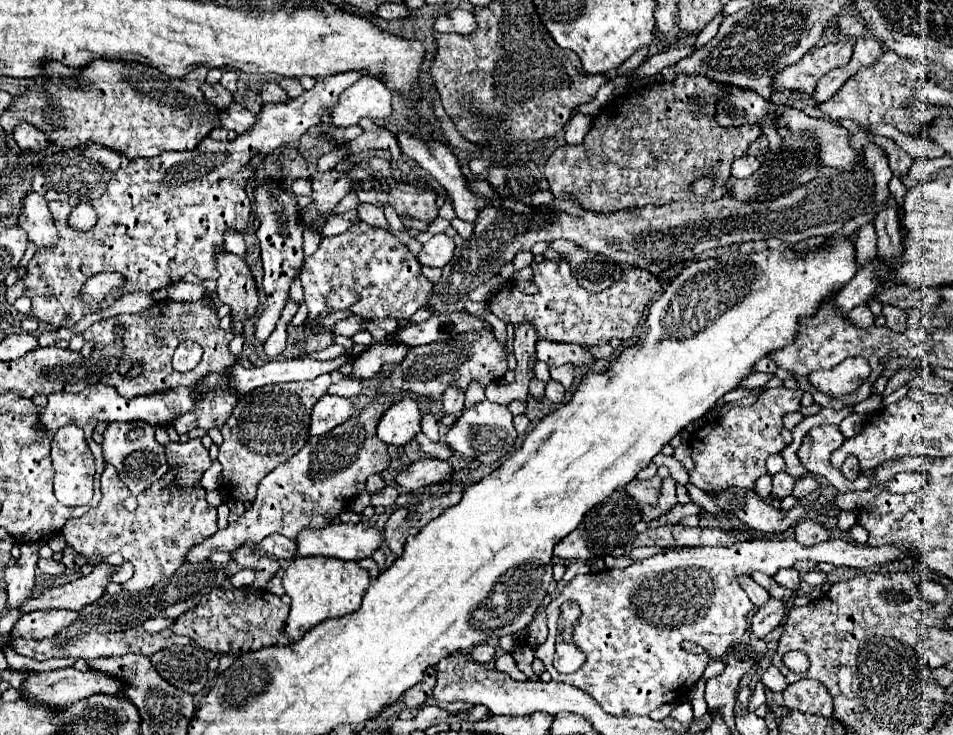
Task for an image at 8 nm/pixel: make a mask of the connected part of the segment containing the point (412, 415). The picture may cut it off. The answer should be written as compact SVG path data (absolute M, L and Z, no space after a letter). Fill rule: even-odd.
M405 398L391 406L377 426L377 434L385 444L405 446L421 432L421 412L417 402Z

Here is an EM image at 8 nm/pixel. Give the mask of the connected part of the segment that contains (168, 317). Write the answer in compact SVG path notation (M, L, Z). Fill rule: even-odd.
M203 302L185 304L183 310L181 310L181 306L179 308L175 304L171 304L171 306L173 306L173 308L169 308L171 314L165 312L165 310L159 310L159 308L155 308L151 312L145 312L145 314L119 314L119 316L95 322L91 328L87 328L83 332L85 340L95 342L95 350L99 350L99 348L105 348L105 344L111 344L115 340L115 332L113 332L115 326L117 324L123 326L125 334L121 338L123 338L123 344L125 344L125 356L121 358L121 364L119 364L117 372L109 374L101 380L107 386L117 388L117 392L123 398L149 396L151 392L167 392L167 388L179 388L179 384L191 386L199 378L203 378L207 372L227 368L235 362L235 358L227 350L227 344L233 340L233 334L225 332L219 326L219 320L217 320L217 314L215 314L213 308L203 306ZM183 340L197 340L203 348L203 358L193 372L175 372L173 366L171 366L173 352L175 352L177 344L183 342ZM135 364L141 364L143 370L141 370L139 376L131 378L129 372Z

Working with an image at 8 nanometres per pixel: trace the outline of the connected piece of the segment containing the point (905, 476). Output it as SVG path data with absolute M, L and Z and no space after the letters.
M903 472L903 474L895 474L887 484L883 484L885 488L889 488L891 492L915 492L919 488L925 486L926 480L923 474L918 472Z

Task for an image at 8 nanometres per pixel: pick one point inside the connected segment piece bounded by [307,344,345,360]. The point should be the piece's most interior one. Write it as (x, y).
(332, 352)

